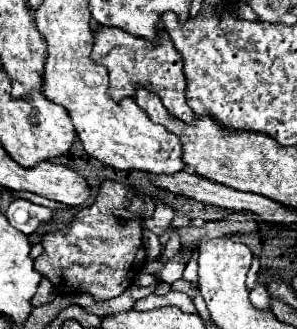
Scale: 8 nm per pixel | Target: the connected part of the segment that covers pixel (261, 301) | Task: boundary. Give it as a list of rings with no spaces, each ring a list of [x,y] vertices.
[[[257,284],[257,286],[251,290],[249,298],[251,298],[253,306],[257,306],[257,308],[261,308],[261,310],[271,310],[269,294],[267,294],[267,290],[265,290],[265,286],[263,286],[263,284]]]

